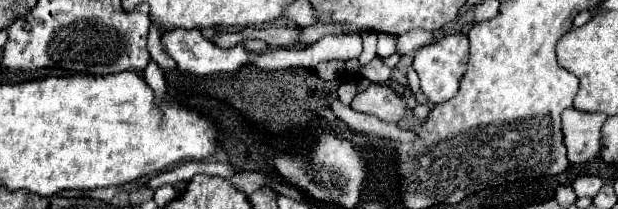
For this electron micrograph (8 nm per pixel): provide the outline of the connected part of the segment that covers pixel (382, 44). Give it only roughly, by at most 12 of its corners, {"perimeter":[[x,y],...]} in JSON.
{"perimeter":[[379,33],[377,55],[391,57],[395,53],[395,37]]}

